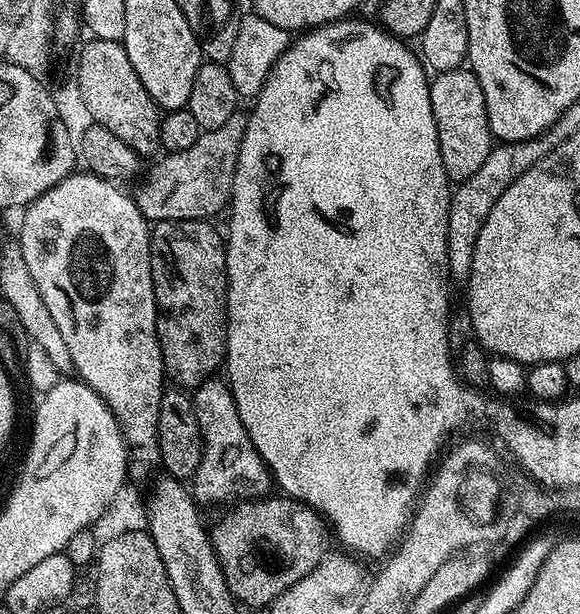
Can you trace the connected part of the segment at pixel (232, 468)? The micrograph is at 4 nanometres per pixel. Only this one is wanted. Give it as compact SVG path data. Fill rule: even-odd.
M217 376L211 377L195 387L191 397L203 443L201 463L191 479L191 493L194 499L202 507L220 507L222 504L236 504L242 500L268 495L271 490L270 472L247 436L243 420L239 420L239 412L235 408L235 400L228 381Z

